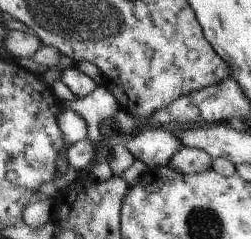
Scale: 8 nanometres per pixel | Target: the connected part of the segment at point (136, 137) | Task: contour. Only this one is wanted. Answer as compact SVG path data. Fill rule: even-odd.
M152 128L144 132L132 133L125 147L134 159L142 161L149 169L153 169L169 165L174 154L181 150L182 144L176 133Z

